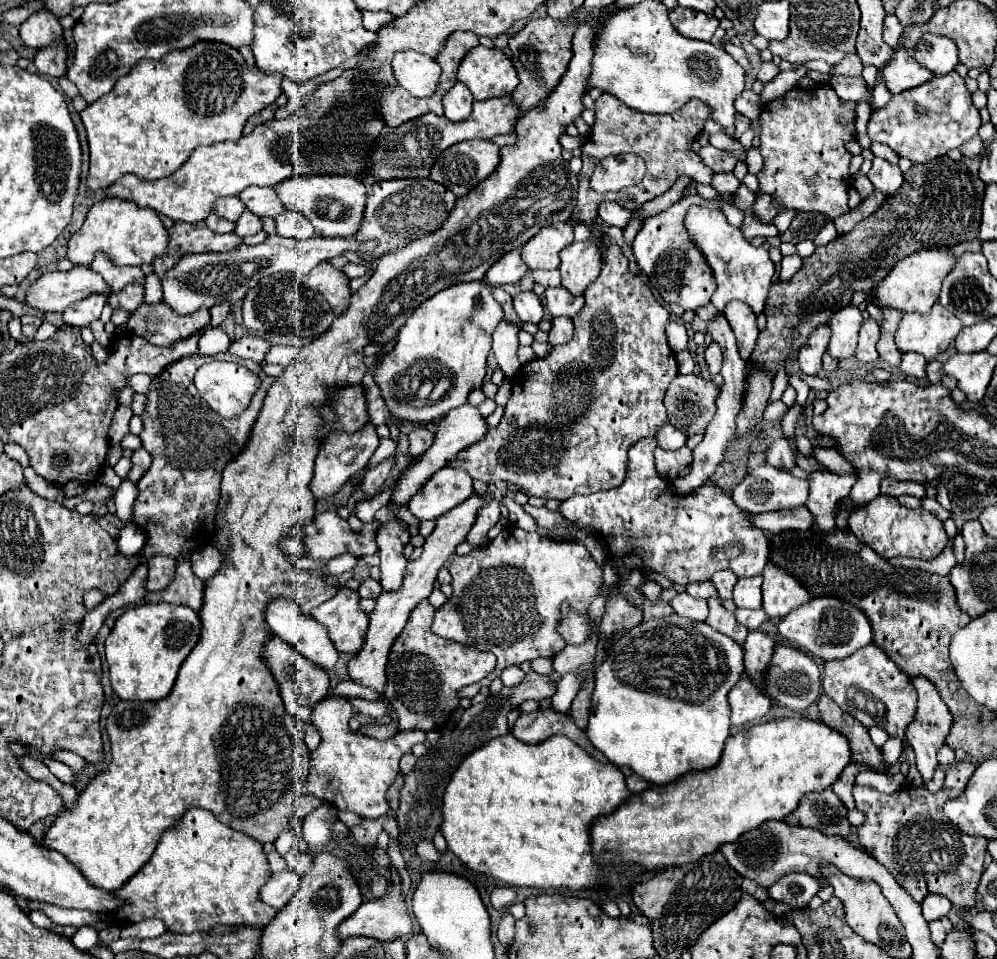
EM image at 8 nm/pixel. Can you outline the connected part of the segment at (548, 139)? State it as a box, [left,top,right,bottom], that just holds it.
[44,18,596,892]

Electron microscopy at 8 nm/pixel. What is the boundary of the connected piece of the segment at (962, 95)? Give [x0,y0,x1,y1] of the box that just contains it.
[868,72,980,162]

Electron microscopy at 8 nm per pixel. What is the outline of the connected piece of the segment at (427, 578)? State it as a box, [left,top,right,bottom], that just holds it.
[348,496,484,694]

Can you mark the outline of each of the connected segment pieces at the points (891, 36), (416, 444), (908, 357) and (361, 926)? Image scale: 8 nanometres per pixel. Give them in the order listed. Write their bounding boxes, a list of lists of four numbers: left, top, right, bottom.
[[884,14,904,48],[408,428,434,456],[900,354,926,380],[340,876,414,942]]

